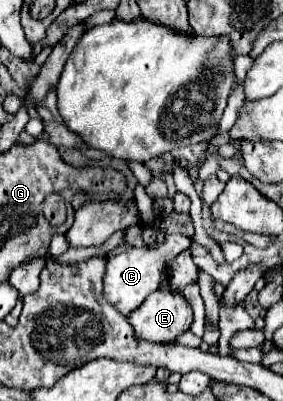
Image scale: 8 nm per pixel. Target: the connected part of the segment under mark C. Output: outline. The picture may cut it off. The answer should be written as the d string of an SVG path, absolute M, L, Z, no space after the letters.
M170 234L166 236L166 242L156 246L156 248L130 248L120 254L112 254L106 260L106 272L104 272L104 298L108 304L112 304L120 314L130 314L136 310L146 296L150 296L154 290L158 290L162 270L166 268L168 262L172 262L180 252L190 248L190 240L182 234Z

